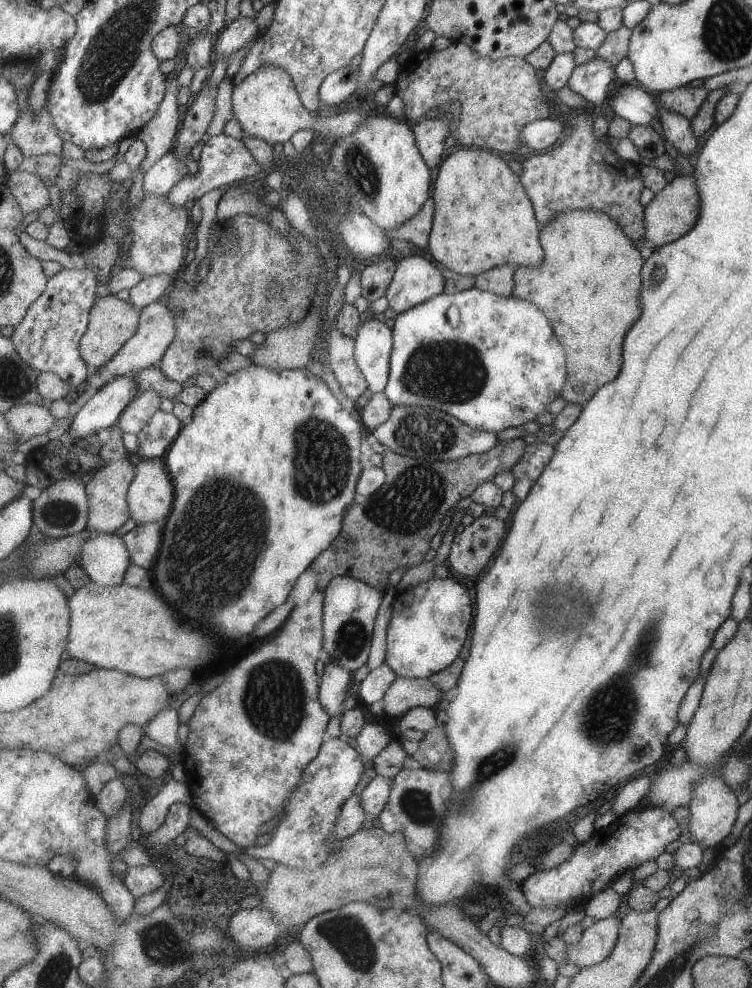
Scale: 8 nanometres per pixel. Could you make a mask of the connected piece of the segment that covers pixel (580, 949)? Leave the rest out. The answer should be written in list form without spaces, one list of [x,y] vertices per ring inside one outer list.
[[[614,915],[595,920],[583,929],[583,936],[577,944],[567,945],[567,963],[583,968],[601,962],[617,944],[620,928],[621,920]]]

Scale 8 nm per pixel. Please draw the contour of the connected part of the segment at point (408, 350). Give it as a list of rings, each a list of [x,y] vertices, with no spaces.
[[[476,286],[463,292],[447,294],[445,292],[434,296],[430,301],[418,304],[406,313],[401,313],[395,318],[394,330],[394,349],[392,350],[392,369],[390,372],[390,381],[384,390],[389,400],[397,405],[421,405],[422,407],[431,407],[462,420],[475,430],[500,433],[502,430],[517,428],[527,424],[529,420],[537,420],[540,415],[547,412],[549,404],[553,400],[561,397],[561,392],[566,385],[568,377],[567,354],[559,338],[555,336],[551,322],[547,316],[531,302],[519,300],[515,295],[501,296],[494,292],[484,291]]]

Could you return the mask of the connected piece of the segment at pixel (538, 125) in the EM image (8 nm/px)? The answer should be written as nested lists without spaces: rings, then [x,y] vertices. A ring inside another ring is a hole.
[[[541,119],[529,123],[525,130],[521,131],[524,142],[524,151],[547,150],[557,144],[557,140],[563,136],[563,124],[557,120]]]

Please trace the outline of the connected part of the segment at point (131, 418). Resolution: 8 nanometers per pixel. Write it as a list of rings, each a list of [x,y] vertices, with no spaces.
[[[156,390],[142,392],[134,398],[134,401],[126,408],[125,413],[117,424],[124,430],[137,434],[159,410],[162,396]]]

